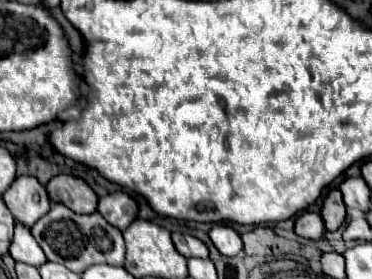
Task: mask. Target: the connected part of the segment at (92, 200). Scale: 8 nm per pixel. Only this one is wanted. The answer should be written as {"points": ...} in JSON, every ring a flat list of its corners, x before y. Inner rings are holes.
{"points":[[56,175,46,185,50,199,68,205,76,213,94,213,98,209,96,191,76,175]]}

